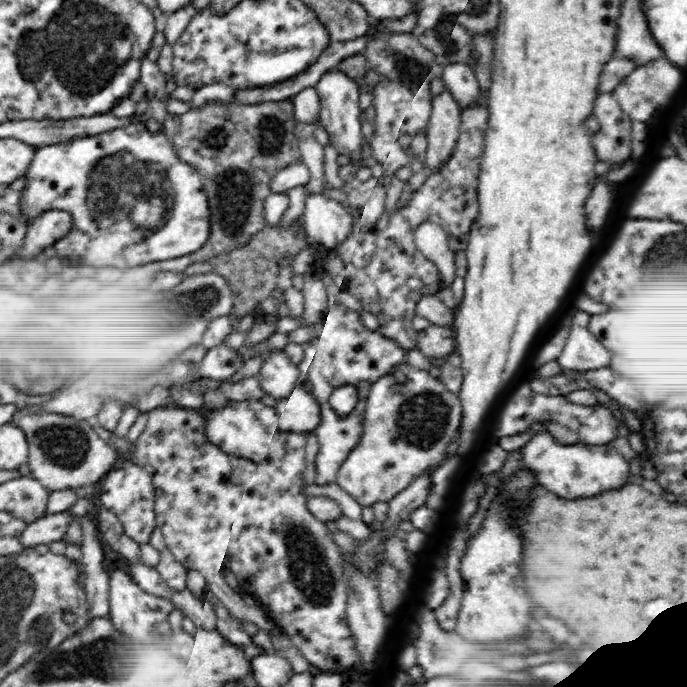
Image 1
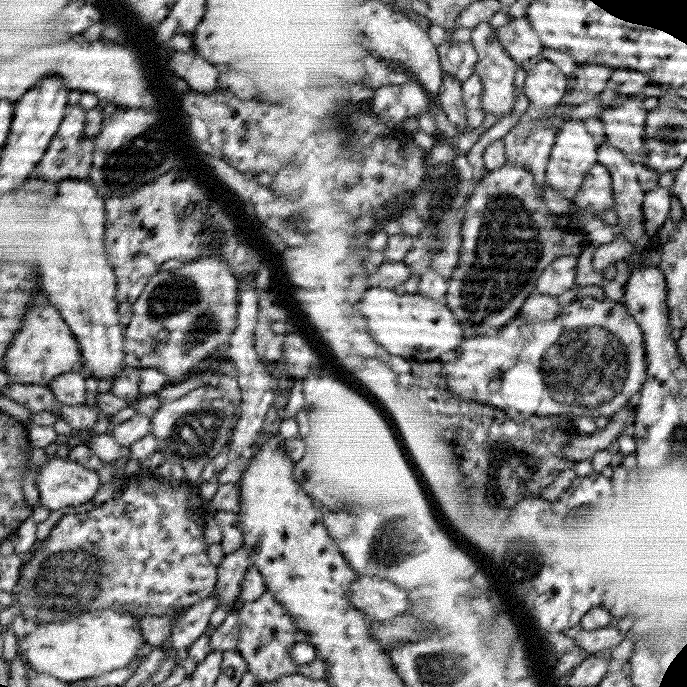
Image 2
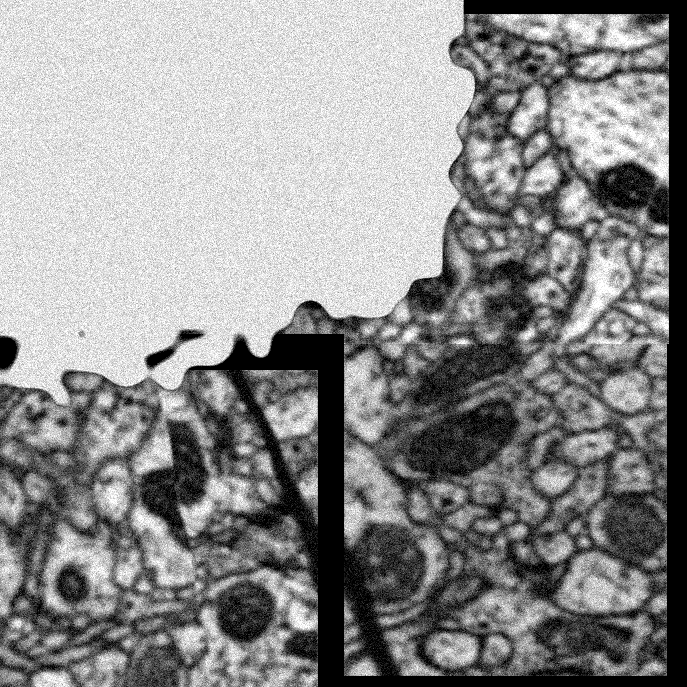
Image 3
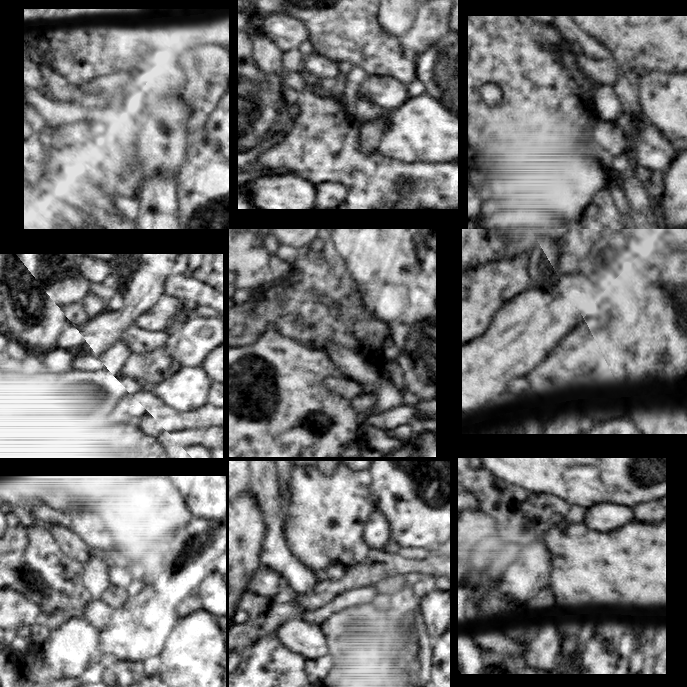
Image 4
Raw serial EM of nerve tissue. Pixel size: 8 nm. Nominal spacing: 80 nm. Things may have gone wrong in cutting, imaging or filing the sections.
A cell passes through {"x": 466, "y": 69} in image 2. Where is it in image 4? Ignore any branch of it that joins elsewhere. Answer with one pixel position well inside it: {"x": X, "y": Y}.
{"x": 160, "y": 320}

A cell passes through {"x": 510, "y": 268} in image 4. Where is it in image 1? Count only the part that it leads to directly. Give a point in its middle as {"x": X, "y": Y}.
{"x": 579, "y": 470}

